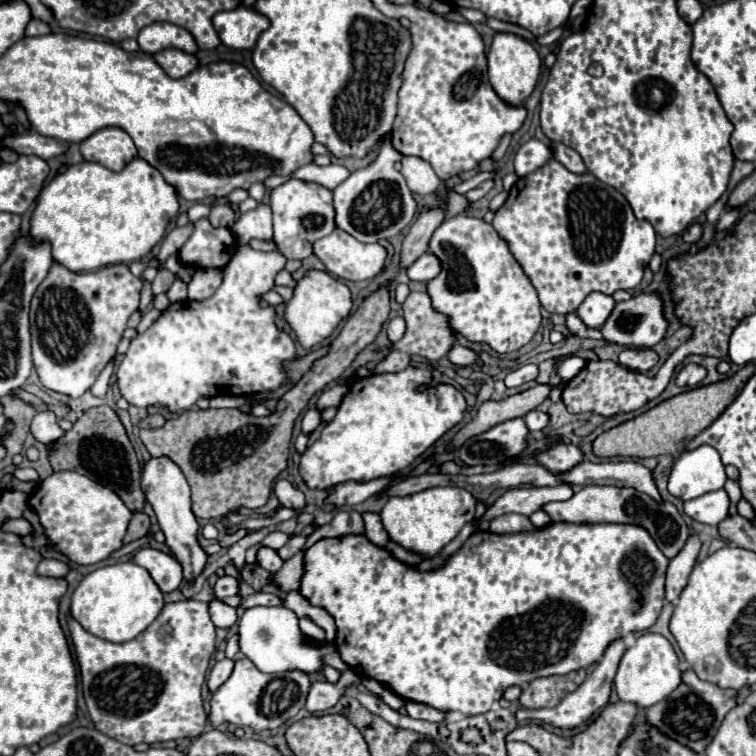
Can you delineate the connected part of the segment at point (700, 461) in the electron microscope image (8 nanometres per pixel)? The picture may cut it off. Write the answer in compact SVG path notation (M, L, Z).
M711 445L683 451L669 475L669 493L689 501L709 491L717 491L727 481L719 453Z

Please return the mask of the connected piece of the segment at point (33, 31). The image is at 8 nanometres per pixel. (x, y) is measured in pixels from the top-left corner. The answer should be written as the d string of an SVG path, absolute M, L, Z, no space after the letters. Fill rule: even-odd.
M31 19L31 23L27 25L27 31L25 35L33 37L33 35L49 35L51 33L51 25L41 21L41 19Z

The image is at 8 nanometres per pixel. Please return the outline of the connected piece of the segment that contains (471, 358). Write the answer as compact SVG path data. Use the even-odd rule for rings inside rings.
M455 345L451 351L449 351L449 361L455 363L455 365L461 365L461 367L467 367L467 365L481 365L481 359L479 359L479 353L469 349L469 347L463 347L463 345Z

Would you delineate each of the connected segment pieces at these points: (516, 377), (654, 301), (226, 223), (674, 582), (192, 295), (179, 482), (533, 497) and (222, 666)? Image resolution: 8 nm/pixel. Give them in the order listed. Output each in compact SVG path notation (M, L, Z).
M521 365L521 367L507 373L505 385L507 387L519 387L527 381L533 381L535 377L537 377L537 365Z
M641 293L631 297L629 301L615 303L613 313L607 317L601 327L601 335L605 341L623 345L623 347L653 347L657 345L667 331L667 321L661 315L661 301L657 293Z
M229 205L211 207L209 221L213 227L231 227L235 223L235 211Z
M691 533L689 541L685 543L685 549L681 549L681 553L677 553L677 557L673 557L669 561L667 583L665 583L667 601L675 601L679 597L679 593L683 591L683 587L687 585L687 579L695 565L699 549L701 549L701 539L697 533Z
M197 269L193 279L189 281L189 299L203 301L209 299L221 285L223 271L221 269Z
M159 457L159 459L149 459L145 463L145 471L141 477L141 487L143 493L147 497L147 501L151 503L159 527L165 535L165 545L171 549L173 557L179 561L179 565L183 567L183 579L187 583L193 583L201 571L207 565L209 555L203 551L203 547L199 545L197 539L197 531L199 531L199 523L193 511L191 511L191 493L189 493L189 485L185 475L181 473L181 469L167 457Z
M557 485L557 487L515 487L507 489L501 497L497 497L481 517L483 521L491 521L505 513L521 513L531 515L533 511L541 509L541 505L549 501L565 501L573 495L573 489L569 485Z
M223 659L223 661L217 661L209 673L209 681L207 681L207 687L209 691L217 691L227 679L229 675L233 673L233 661L231 659Z

